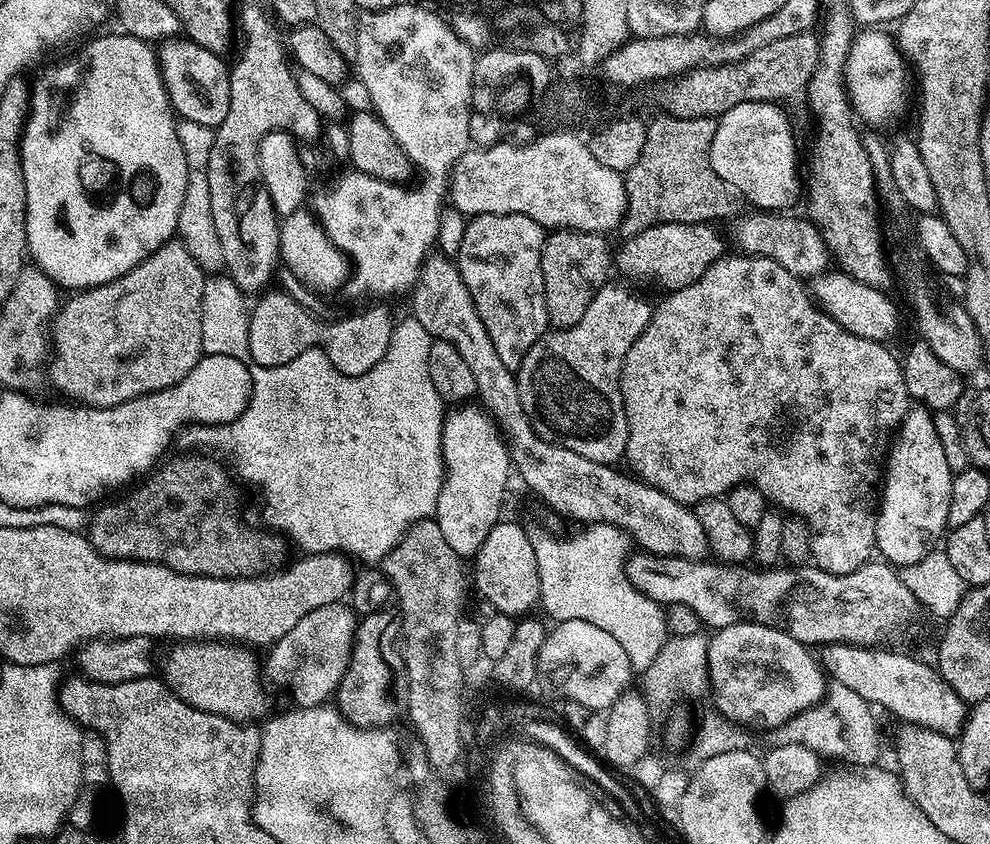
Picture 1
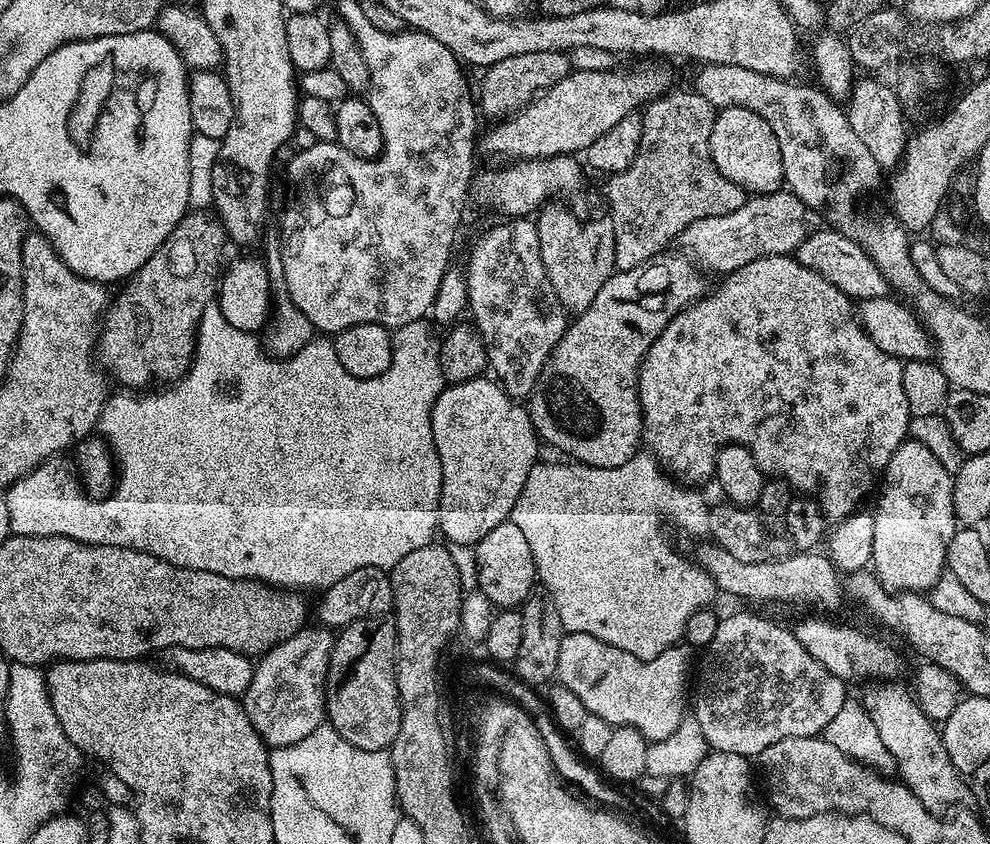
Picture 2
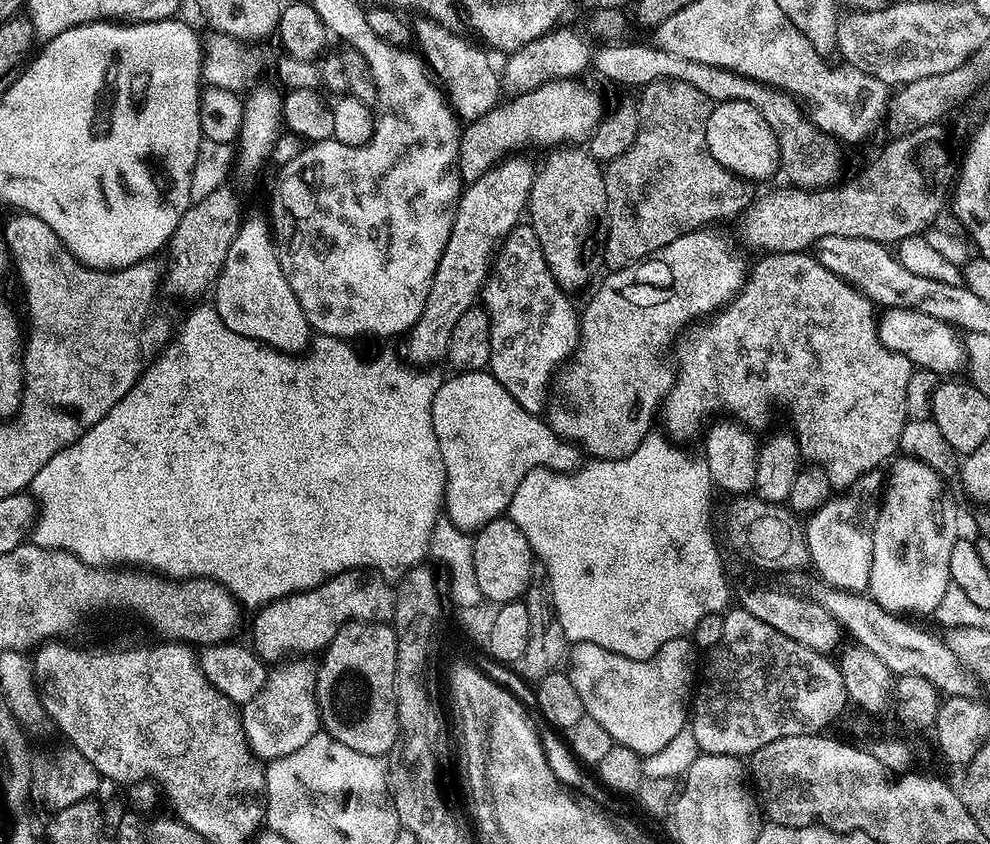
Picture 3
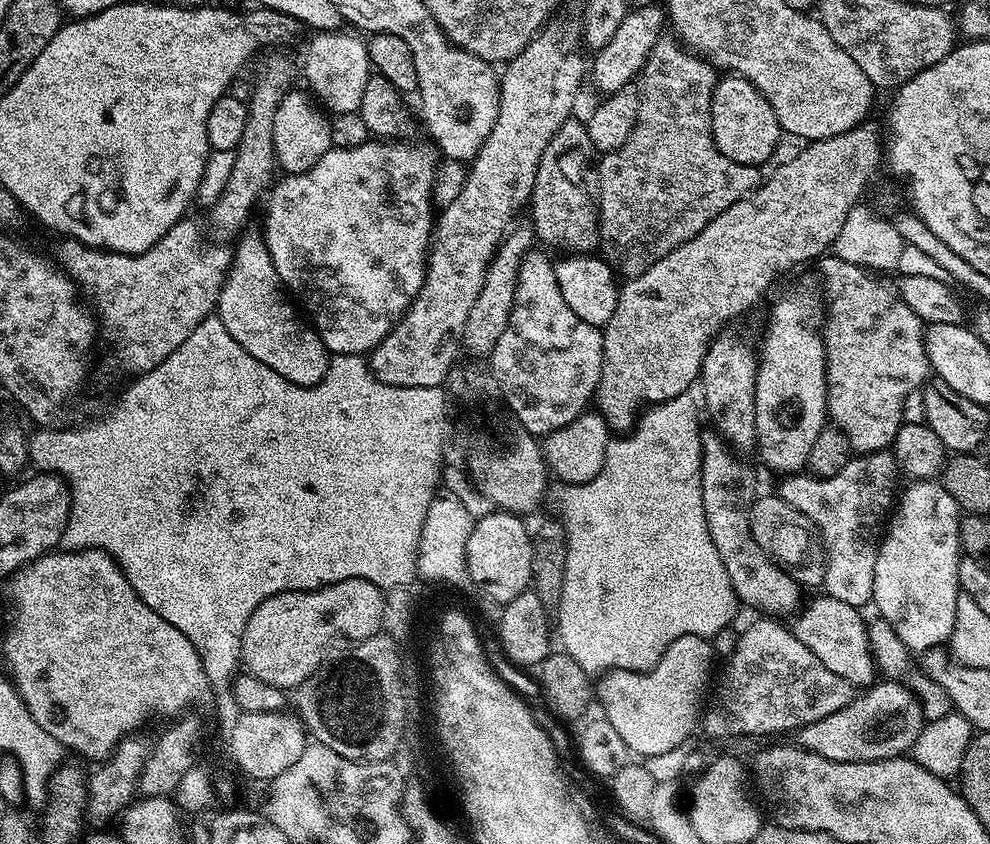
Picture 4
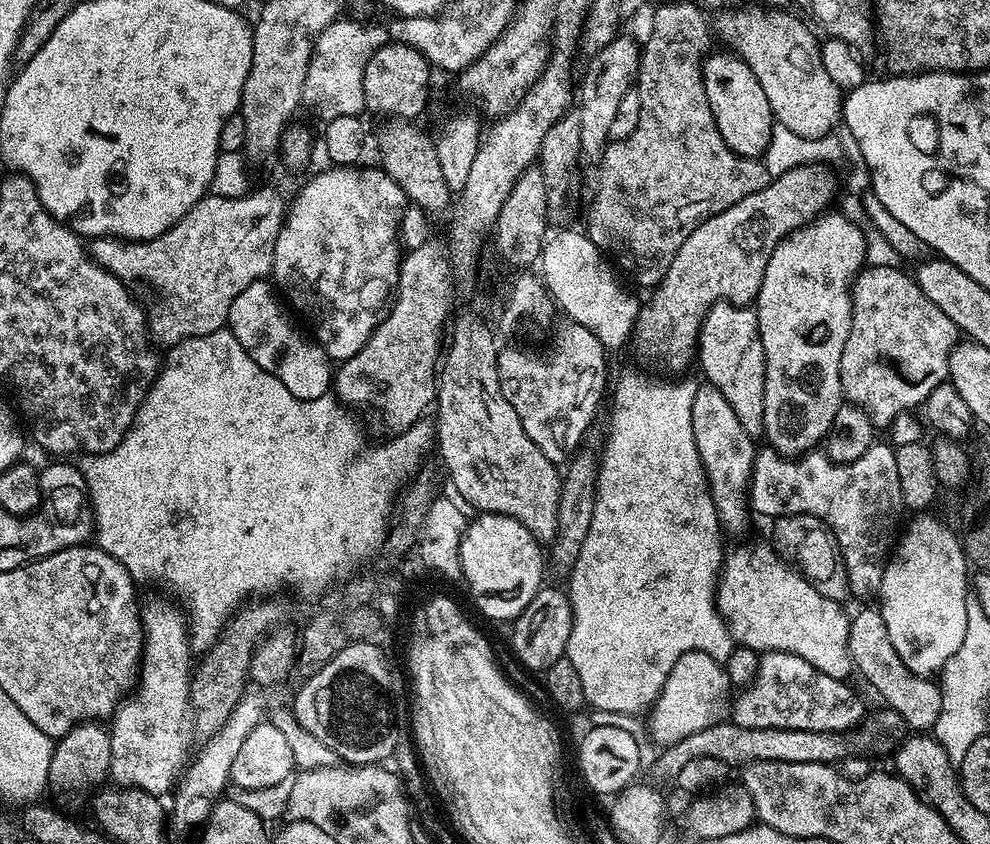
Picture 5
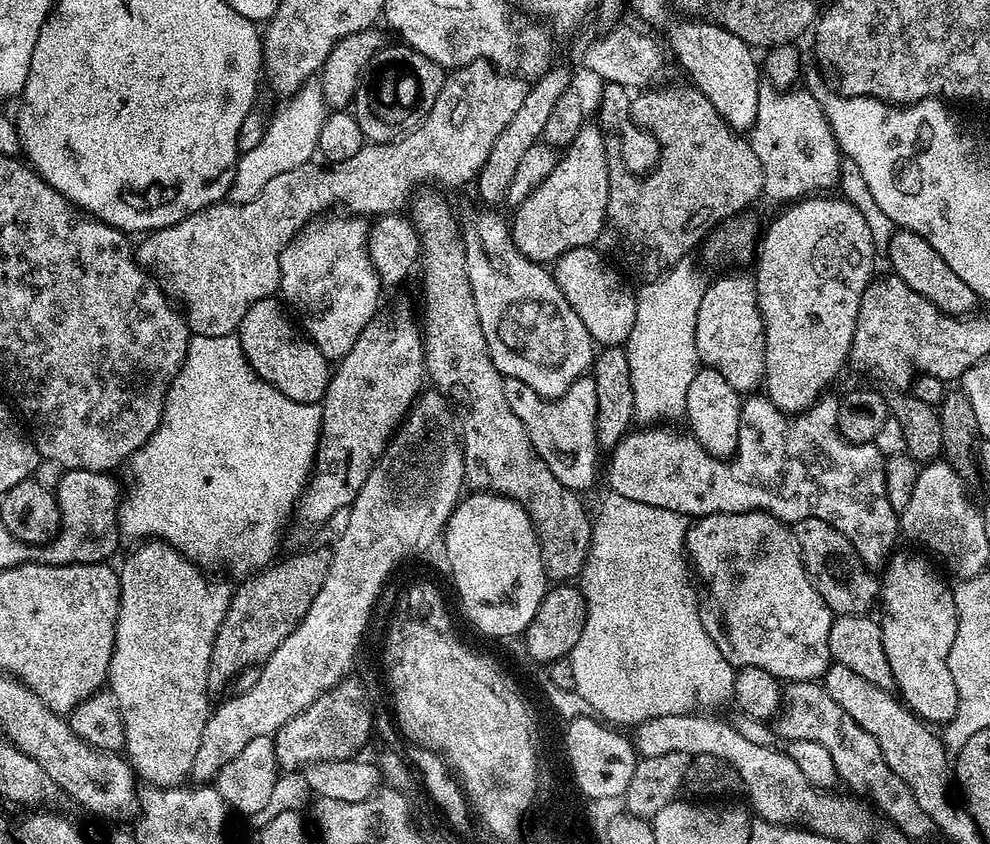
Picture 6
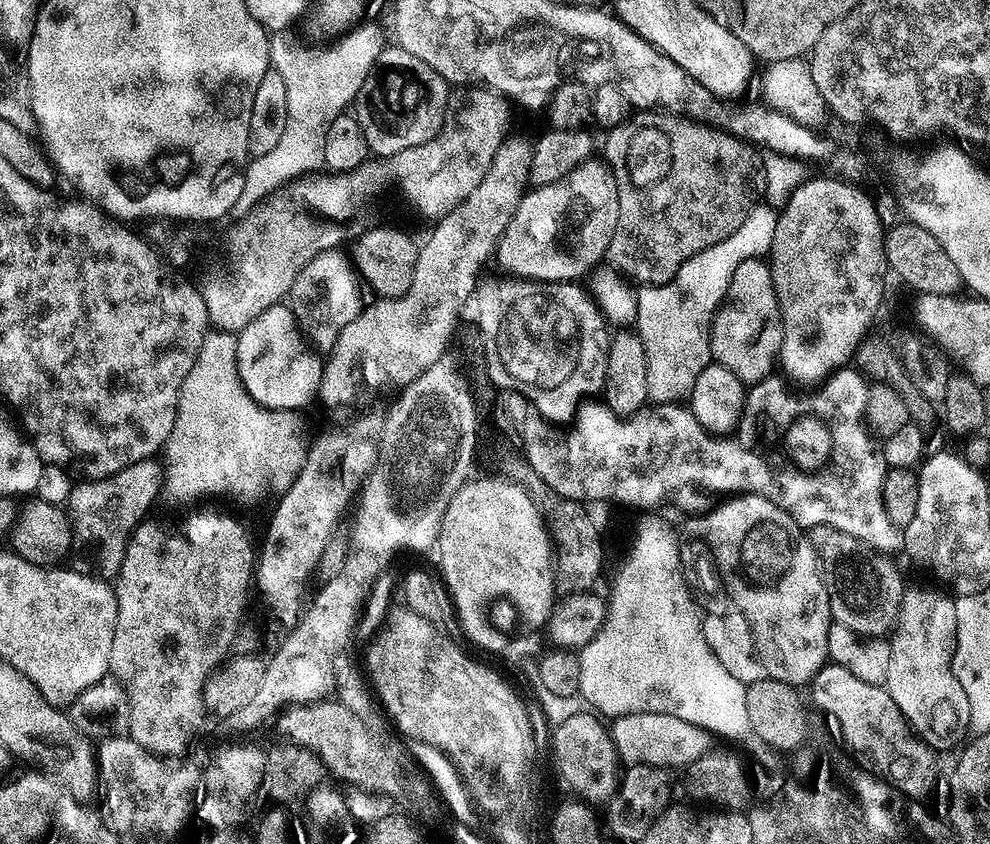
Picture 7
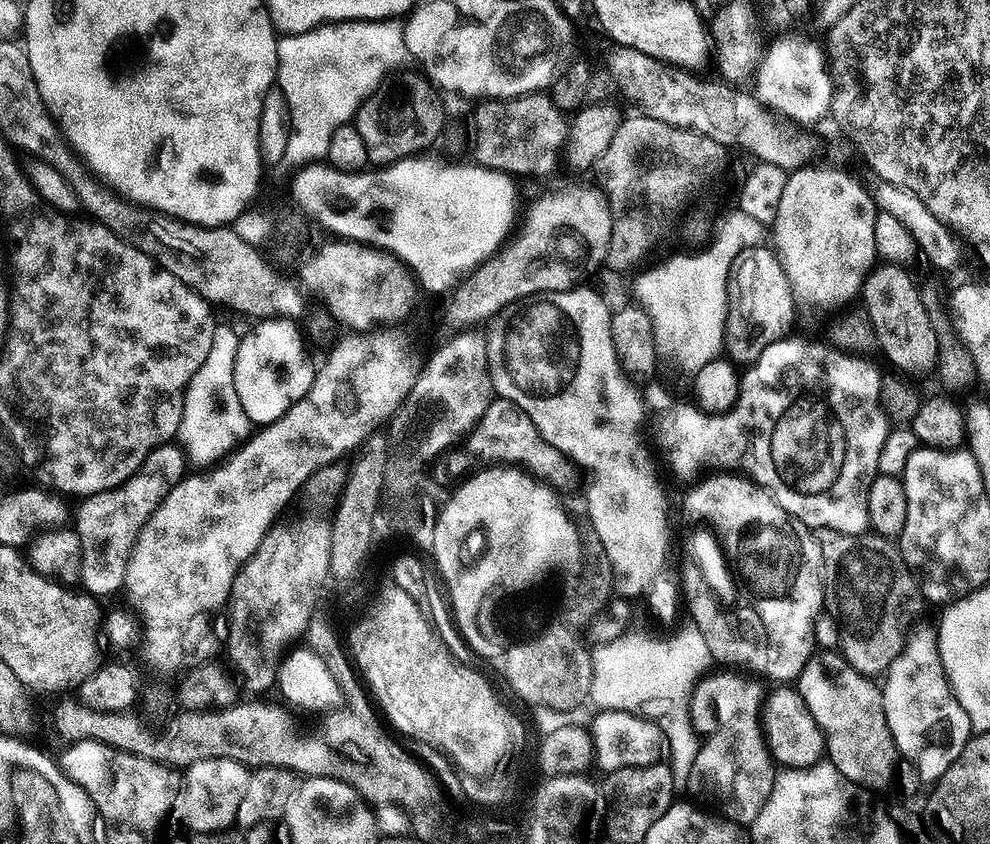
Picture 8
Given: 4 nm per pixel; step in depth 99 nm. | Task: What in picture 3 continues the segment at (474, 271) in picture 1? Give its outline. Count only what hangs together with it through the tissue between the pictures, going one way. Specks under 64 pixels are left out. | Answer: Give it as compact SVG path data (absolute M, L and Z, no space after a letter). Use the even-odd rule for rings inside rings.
M519 226L513 229L505 239L500 255L495 259L494 265L491 267L490 277L482 291L482 304L488 315L492 317L492 363L490 365L492 376L498 382L502 382L502 386L506 386L506 390L512 395L514 402L518 402L518 406L522 406L527 412L543 413L544 403L546 403L545 408L549 403L548 383L551 382L552 375L556 372L556 367L558 367L563 360L571 361L578 345L581 343L578 308L575 308L575 306L568 301L568 296L569 293L560 287L559 281L557 281L554 278L554 274L550 272L550 266L546 262L546 254L542 254L542 246L538 242L538 238L534 234L534 230L531 226Z

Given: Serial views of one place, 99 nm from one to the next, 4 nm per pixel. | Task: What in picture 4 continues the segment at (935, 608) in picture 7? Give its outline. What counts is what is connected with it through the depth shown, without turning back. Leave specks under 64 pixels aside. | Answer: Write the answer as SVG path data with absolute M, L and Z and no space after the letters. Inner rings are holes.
M913 480L907 485L909 488L899 493L898 499L894 504L894 511L891 513L890 519L886 524L886 531L883 533L880 542L880 553L876 559L874 566L874 594L872 595L872 604L877 608L879 619L890 622L890 626L894 630L894 634L898 634L898 638L908 648L909 653L925 654L932 648L938 648L947 645L952 638L954 630L954 610L958 606L958 598L962 594L960 591L960 583L958 582L958 566L960 565L960 522L962 519L962 509L958 506L958 502L954 502L954 498L950 498L948 491L944 489L944 485L936 480Z

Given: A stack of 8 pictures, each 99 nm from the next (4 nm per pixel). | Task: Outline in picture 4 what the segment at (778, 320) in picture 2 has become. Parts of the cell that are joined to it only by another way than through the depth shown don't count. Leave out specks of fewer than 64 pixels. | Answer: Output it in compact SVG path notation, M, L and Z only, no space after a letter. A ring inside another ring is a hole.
M825 254L820 256L818 260L820 265L820 280L824 283L822 287L822 303L825 313L822 317L822 335L824 338L824 353L826 354L826 382L828 383L828 414L831 423L839 428L848 441L848 447L853 453L867 454L869 452L883 452L896 439L896 432L902 423L900 411L904 408L904 403L908 400L908 395L912 391L919 389L921 385L929 379L930 365L928 355L926 354L926 346L924 345L924 333L926 325L924 321L918 318L918 314L914 314L914 310L910 310L910 306L906 306L906 302L901 298L897 285L895 283L887 284L886 279L881 278L875 271L858 265L852 265L850 262L843 261L842 258L833 254Z

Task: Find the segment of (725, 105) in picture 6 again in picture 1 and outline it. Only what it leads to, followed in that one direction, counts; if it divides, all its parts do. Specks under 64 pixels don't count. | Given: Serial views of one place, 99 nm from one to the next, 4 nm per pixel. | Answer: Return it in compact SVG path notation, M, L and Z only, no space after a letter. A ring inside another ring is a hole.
M742 102L716 120L714 138L710 146L710 166L714 166L714 174L722 178L730 186L744 195L745 201L756 210L788 210L796 200L796 195L801 195L802 180L800 184L800 168L796 165L796 140L792 137L792 128L788 120L779 112L776 104L766 102Z

